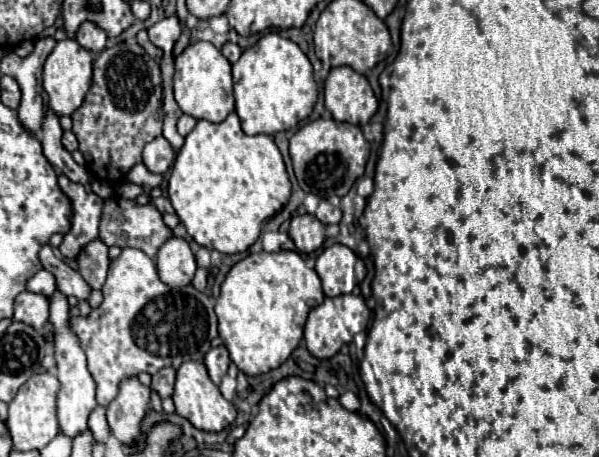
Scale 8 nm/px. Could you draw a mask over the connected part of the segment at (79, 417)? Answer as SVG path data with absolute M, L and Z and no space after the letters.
M55 291L49 297L51 303L51 313L49 313L49 323L53 325L53 351L55 351L55 359L57 359L57 377L61 381L61 389L57 393L57 417L59 417L59 427L61 433L75 437L77 433L81 433L83 429L87 429L87 417L89 413L95 409L97 401L95 401L95 381L87 369L87 359L85 359L85 351L79 345L79 339L75 335L75 331L71 329L69 321L71 321L71 313L69 313L69 303L67 297L61 295L61 291Z

